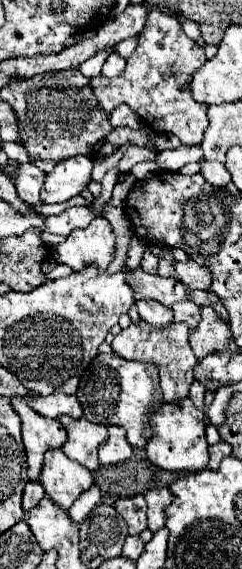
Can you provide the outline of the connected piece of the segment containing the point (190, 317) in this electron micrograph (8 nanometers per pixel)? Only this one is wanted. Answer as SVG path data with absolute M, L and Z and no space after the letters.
M179 301L175 305L171 305L173 313L175 313L175 321L183 321L187 323L191 329L199 323L201 319L201 313L199 313L199 307L191 301Z

